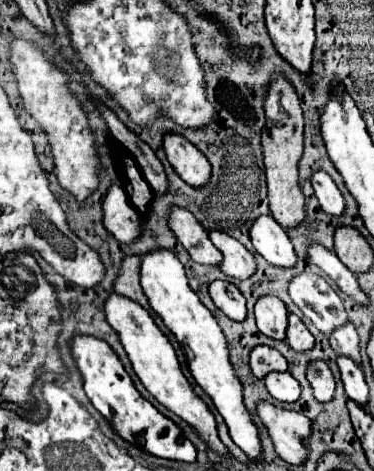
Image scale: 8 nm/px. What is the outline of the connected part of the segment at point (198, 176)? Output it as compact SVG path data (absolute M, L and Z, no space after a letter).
M169 133L163 139L163 147L165 147L171 167L187 185L191 185L195 189L207 185L207 181L211 177L211 165L207 161L207 157L195 145L191 145L181 135Z

